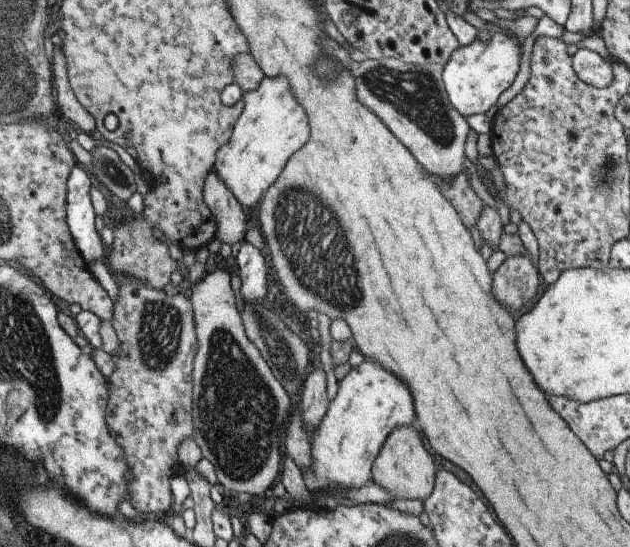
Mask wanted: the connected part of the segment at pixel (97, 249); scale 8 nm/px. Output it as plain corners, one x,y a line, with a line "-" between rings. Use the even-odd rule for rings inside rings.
76,164
67,179
66,222
89,271
95,261
106,261
107,256
107,247
95,229
96,213
89,195
91,187
91,173

